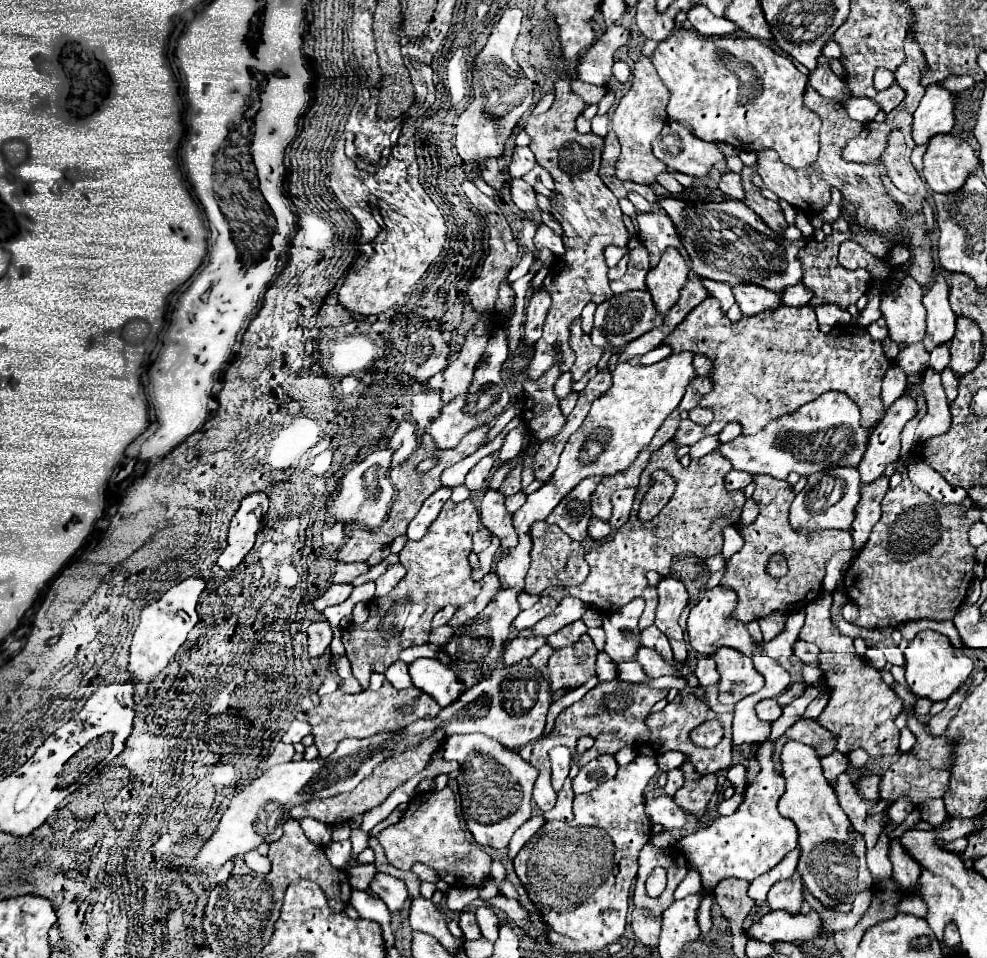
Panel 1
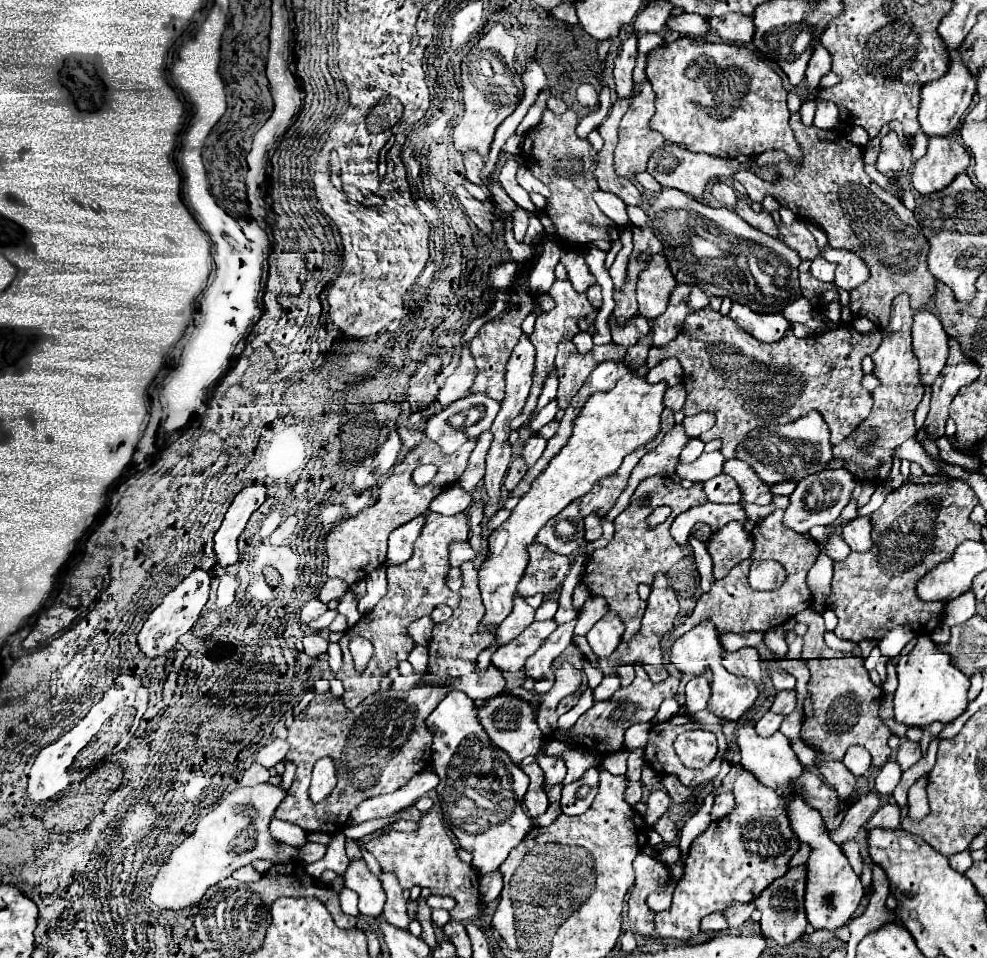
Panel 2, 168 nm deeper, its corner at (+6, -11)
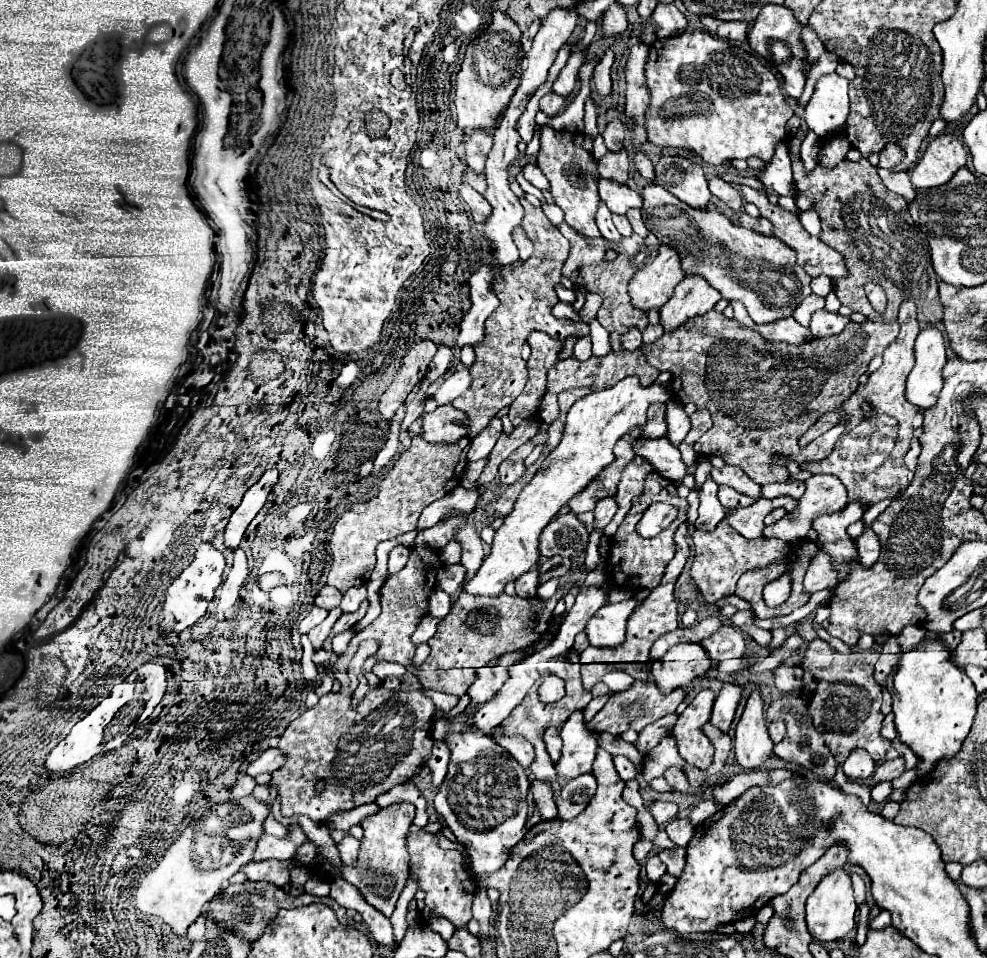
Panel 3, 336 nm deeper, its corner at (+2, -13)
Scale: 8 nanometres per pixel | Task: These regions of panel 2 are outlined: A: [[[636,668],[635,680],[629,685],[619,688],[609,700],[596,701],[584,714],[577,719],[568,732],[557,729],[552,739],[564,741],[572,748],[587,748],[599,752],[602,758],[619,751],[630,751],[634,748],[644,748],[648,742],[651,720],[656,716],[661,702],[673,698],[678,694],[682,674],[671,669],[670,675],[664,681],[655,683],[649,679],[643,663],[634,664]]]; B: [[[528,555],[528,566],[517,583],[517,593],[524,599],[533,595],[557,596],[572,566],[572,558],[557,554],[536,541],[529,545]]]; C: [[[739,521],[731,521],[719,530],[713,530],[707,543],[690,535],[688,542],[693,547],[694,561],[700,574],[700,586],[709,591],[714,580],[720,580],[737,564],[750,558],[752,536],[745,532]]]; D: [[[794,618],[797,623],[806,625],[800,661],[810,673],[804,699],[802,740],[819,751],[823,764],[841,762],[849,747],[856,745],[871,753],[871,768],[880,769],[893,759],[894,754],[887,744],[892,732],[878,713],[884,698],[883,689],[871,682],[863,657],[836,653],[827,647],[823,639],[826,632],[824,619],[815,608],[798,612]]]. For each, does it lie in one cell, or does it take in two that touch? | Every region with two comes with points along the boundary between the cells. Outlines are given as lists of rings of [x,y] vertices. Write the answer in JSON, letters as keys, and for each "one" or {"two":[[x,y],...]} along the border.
{"A":{"two":[[650,721],[633,723],[624,732],[624,746],[626,750]]},"B":"one","C":{"two":[[706,543],[706,549],[712,560],[712,576],[714,579]]},"D":"one"}

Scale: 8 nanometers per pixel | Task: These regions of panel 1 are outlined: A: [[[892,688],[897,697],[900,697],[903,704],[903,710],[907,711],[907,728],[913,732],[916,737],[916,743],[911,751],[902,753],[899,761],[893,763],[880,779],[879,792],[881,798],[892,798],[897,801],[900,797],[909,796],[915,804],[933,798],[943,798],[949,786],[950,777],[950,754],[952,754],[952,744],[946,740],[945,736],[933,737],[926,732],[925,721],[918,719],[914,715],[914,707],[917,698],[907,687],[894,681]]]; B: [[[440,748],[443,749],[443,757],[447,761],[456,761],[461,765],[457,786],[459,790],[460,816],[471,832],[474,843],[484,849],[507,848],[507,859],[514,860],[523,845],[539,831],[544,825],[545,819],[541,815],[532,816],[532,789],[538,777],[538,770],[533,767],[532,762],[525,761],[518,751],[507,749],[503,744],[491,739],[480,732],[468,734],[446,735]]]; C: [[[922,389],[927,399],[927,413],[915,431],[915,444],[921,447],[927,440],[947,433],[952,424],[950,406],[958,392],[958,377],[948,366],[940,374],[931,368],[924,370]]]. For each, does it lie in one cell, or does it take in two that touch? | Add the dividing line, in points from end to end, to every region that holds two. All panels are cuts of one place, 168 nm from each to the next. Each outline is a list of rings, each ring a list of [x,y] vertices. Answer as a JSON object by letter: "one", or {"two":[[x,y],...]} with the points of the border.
{"A":"one","B":{"two":[[532,816],[512,835],[506,847]]},"C":{"two":[[940,374],[946,403],[949,406]]}}

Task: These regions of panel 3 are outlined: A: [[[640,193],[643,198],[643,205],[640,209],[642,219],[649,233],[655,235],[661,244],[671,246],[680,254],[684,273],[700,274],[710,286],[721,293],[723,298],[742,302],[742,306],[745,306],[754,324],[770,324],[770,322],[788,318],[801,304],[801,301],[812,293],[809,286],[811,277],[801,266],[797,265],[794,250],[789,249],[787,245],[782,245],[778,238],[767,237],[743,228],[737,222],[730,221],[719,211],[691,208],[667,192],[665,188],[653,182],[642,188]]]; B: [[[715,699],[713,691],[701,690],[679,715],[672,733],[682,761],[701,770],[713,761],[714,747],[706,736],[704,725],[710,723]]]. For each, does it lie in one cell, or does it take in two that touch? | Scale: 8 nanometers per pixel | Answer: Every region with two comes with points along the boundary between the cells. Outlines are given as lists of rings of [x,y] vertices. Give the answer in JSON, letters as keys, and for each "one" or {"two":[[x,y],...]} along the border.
{"A":"one","B":"one"}

